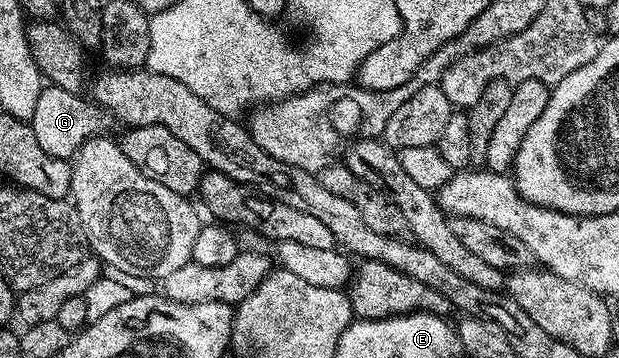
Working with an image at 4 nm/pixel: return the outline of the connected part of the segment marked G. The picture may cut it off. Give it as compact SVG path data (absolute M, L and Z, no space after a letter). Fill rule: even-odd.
M48 84L40 92L39 101L29 124L44 152L56 159L70 160L87 139L113 133L112 130L115 127L117 129L118 121L109 110L99 106L98 103L88 101L83 95Z

